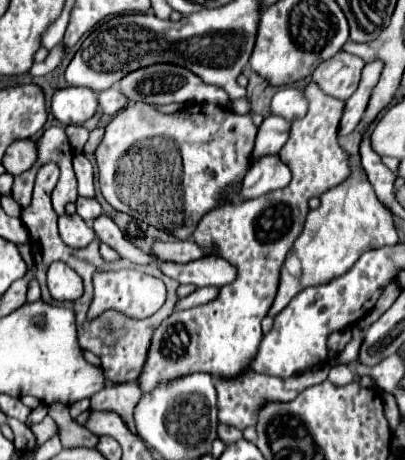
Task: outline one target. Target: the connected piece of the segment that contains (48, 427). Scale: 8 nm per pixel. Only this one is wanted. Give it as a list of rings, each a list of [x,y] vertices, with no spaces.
[[[45,416],[41,422],[33,424],[31,430],[33,430],[33,434],[37,436],[37,444],[43,444],[45,440],[49,440],[49,438],[57,432],[57,424],[53,422],[51,416]]]

